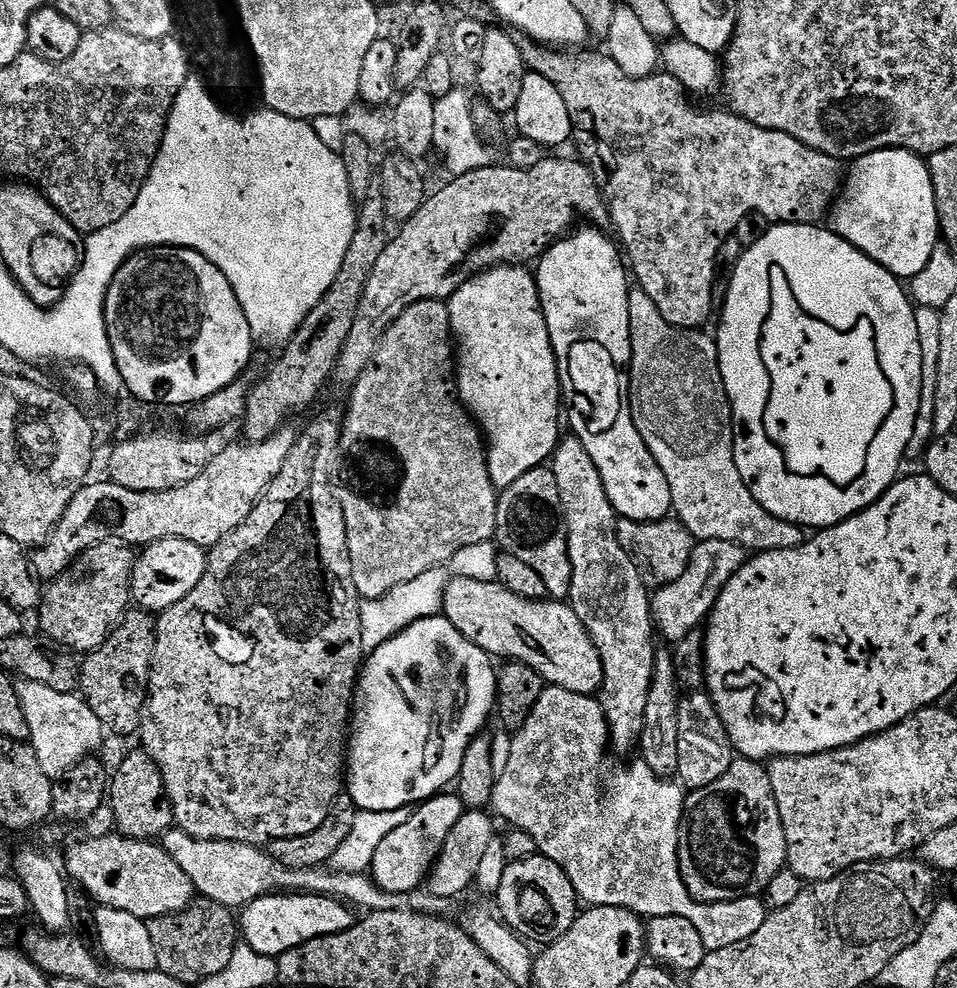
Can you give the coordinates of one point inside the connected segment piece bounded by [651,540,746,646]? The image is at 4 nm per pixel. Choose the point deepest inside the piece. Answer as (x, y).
(680, 608)

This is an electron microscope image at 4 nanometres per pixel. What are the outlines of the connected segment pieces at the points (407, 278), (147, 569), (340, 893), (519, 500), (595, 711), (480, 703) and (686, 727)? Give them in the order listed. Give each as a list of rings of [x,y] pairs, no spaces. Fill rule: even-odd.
[[[545,158],[538,166],[528,171],[520,171],[511,166],[489,166],[471,170],[461,176],[453,176],[448,182],[449,184],[442,185],[433,196],[431,193],[425,199],[414,218],[399,225],[400,233],[397,236],[395,233],[389,239],[386,250],[382,250],[381,256],[378,257],[378,262],[370,273],[370,282],[366,282],[366,290],[362,290],[362,302],[358,302],[358,318],[354,318],[354,326],[350,326],[350,338],[346,338],[346,346],[342,346],[342,354],[336,363],[335,383],[345,386],[356,383],[362,370],[366,370],[366,366],[374,358],[376,347],[384,337],[384,331],[406,309],[414,306],[414,302],[447,301],[470,277],[477,276],[479,272],[498,268],[502,264],[524,266],[529,263],[527,260],[539,261],[555,241],[561,239],[573,226],[581,223],[580,216],[592,226],[604,226],[609,223],[608,206],[596,184],[594,174],[576,158]]]
[[[166,538],[147,545],[132,565],[132,599],[137,609],[159,614],[182,602],[206,574],[208,552],[186,538]]]
[[[169,830],[162,837],[163,847],[169,849],[174,859],[192,864],[212,864],[212,880],[216,883],[214,898],[233,910],[243,909],[245,905],[260,896],[267,896],[277,890],[287,890],[292,894],[316,893],[320,896],[331,896],[339,901],[347,902],[353,909],[364,908],[368,912],[385,912],[386,910],[404,910],[417,912],[423,916],[449,915],[450,902],[446,898],[438,898],[426,890],[407,892],[406,894],[390,894],[382,890],[372,881],[371,875],[362,872],[338,872],[306,868],[290,870],[282,866],[282,862],[273,860],[263,847],[254,844],[239,844],[229,840],[195,840],[190,834],[179,830]]]
[[[541,466],[522,474],[514,486],[499,493],[496,505],[498,518],[495,543],[503,551],[514,554],[514,558],[526,562],[526,566],[531,566],[538,573],[538,578],[542,578],[551,599],[567,601],[572,585],[568,531],[564,525],[558,482],[554,482],[551,467]]]
[[[545,687],[542,698],[538,698],[534,710],[530,710],[530,718],[526,718],[522,727],[515,729],[506,770],[502,770],[497,775],[496,785],[492,791],[491,811],[494,810],[502,819],[509,820],[512,828],[521,828],[523,832],[530,834],[530,838],[534,838],[536,843],[537,853],[550,858],[550,862],[558,862],[558,866],[562,866],[562,870],[568,875],[574,886],[577,897],[585,905],[618,906],[636,913],[641,918],[681,916],[686,918],[686,922],[692,923],[694,930],[698,930],[698,934],[702,934],[702,942],[708,947],[709,952],[722,950],[726,946],[734,946],[738,942],[746,942],[746,938],[753,936],[762,927],[762,922],[766,922],[766,918],[770,915],[767,903],[760,896],[747,896],[721,904],[702,904],[689,894],[682,882],[680,863],[678,862],[678,834],[680,833],[680,819],[684,813],[685,789],[671,779],[656,776],[650,770],[650,766],[646,766],[646,762],[639,758],[633,759],[634,762],[629,768],[616,768],[613,772],[608,772],[608,764],[604,761],[604,755],[607,752],[610,752],[608,721],[604,719],[604,707],[600,704],[599,699],[596,696],[574,694],[565,688]]]
[[[444,615],[431,616],[425,620],[414,622],[406,630],[402,630],[394,638],[382,642],[382,646],[371,649],[365,659],[360,679],[356,681],[356,695],[352,702],[352,718],[350,721],[350,739],[346,745],[346,792],[362,812],[381,812],[382,810],[411,809],[421,802],[431,800],[433,796],[443,793],[447,784],[456,779],[458,770],[462,770],[462,754],[466,754],[466,746],[476,736],[485,731],[488,719],[493,719],[496,706],[496,677],[498,668],[493,657],[483,652],[474,642],[462,635]]]
[[[692,690],[681,695],[678,706],[678,770],[676,776],[685,789],[705,788],[726,770],[730,770],[734,759],[732,740],[726,726],[714,706],[712,697],[704,690]]]

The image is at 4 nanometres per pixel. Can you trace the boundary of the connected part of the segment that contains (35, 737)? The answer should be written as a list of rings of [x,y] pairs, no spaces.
[[[21,679],[16,680],[16,689],[18,702],[22,702],[22,714],[26,714],[26,726],[30,726],[30,743],[38,758],[38,766],[42,766],[42,771],[53,782],[59,780],[66,774],[66,770],[70,770],[78,762],[89,759],[90,754],[99,753],[96,751],[99,750],[104,736],[106,737],[106,729],[94,714],[94,710],[90,710],[83,695],[50,690],[50,686],[42,686],[38,682]]]

